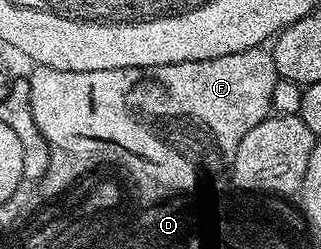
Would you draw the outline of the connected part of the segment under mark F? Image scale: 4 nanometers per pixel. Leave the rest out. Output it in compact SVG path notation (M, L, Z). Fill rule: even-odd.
M265 48L240 50L227 56L172 62L162 66L103 68L83 72L38 65L32 69L27 74L31 84L31 112L35 116L35 124L39 124L39 132L43 132L51 146L56 143L61 143L61 146L139 146L139 154L153 158L153 166L159 164L161 181L174 184L175 192L193 192L201 186L200 180L195 180L195 184L191 182L191 168L181 158L163 148L171 146L163 136L175 136L175 116L199 116L219 132L223 146L239 146L243 136L247 136L255 124L270 117L273 109L271 92L275 92L278 80L273 55Z

